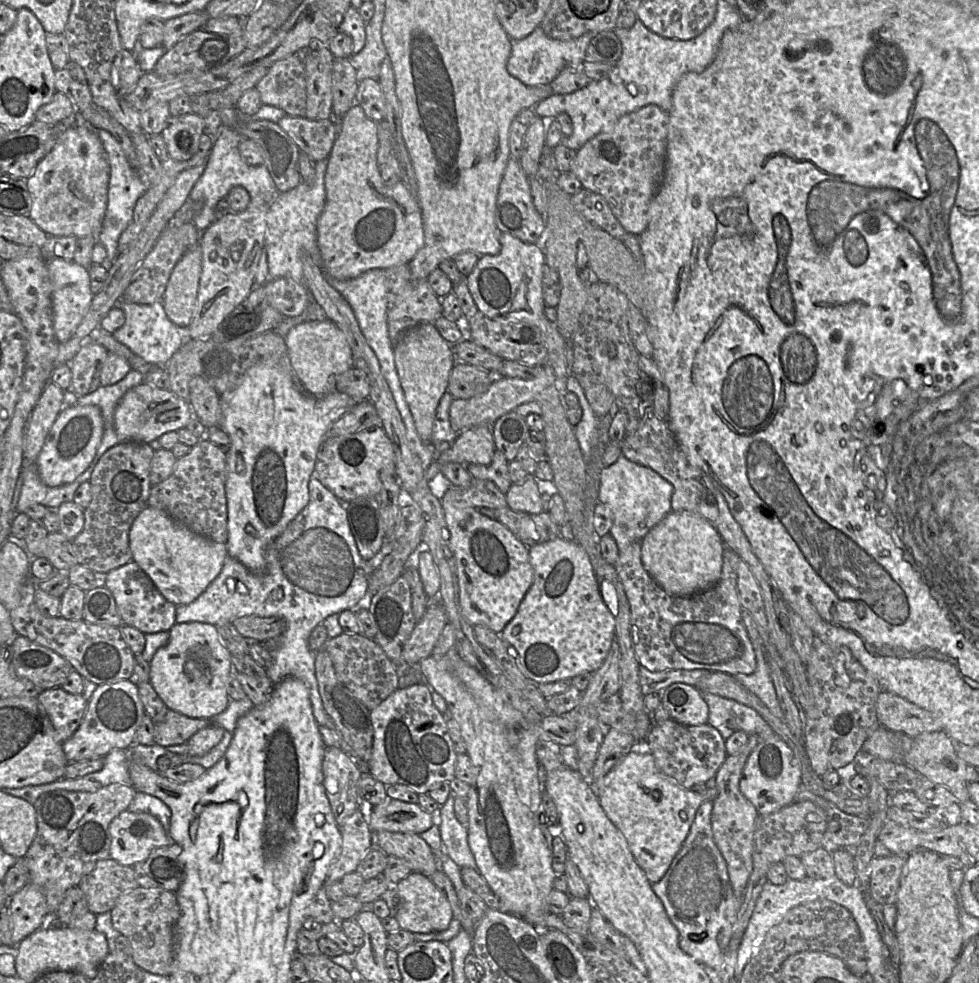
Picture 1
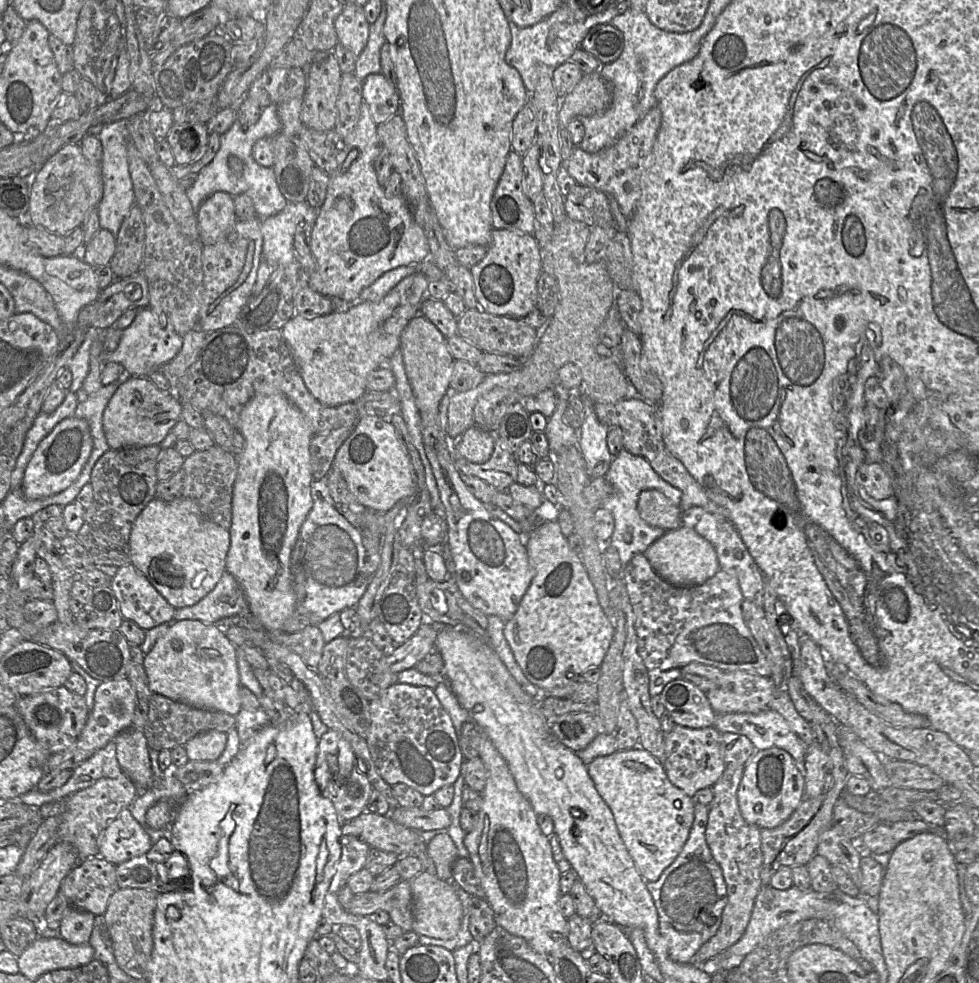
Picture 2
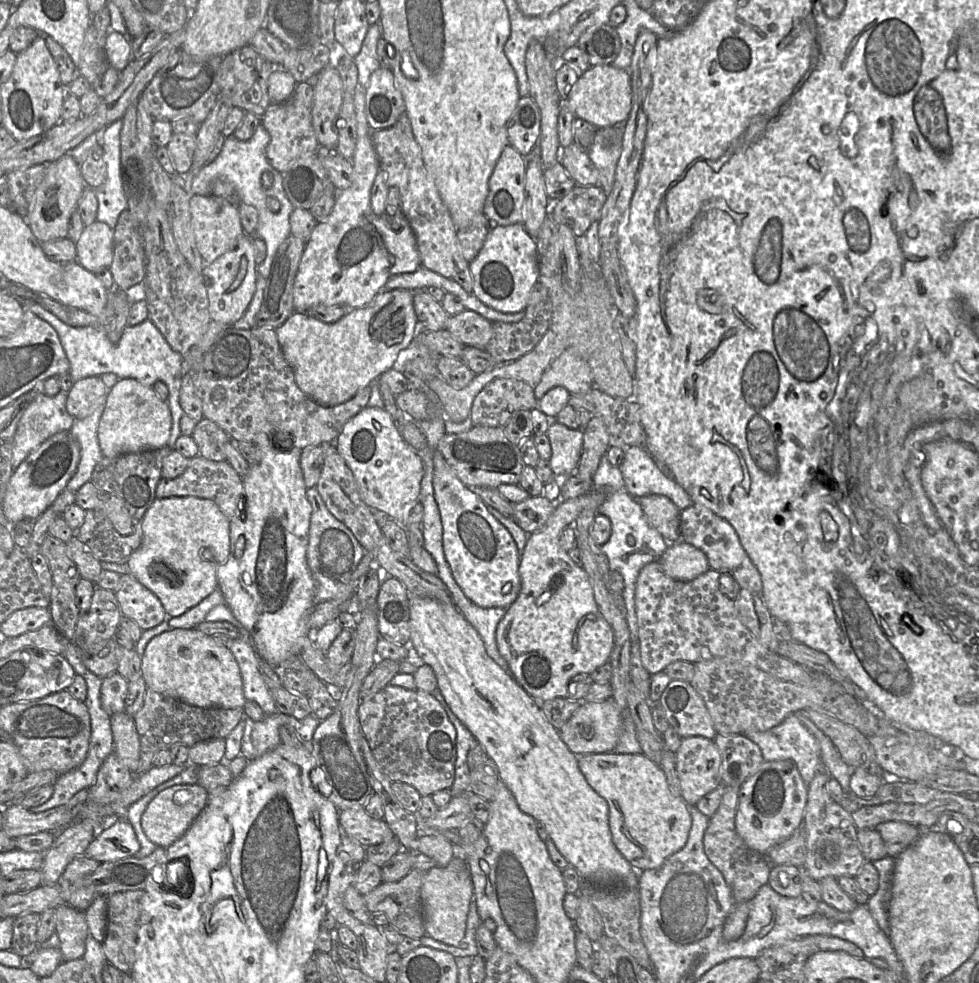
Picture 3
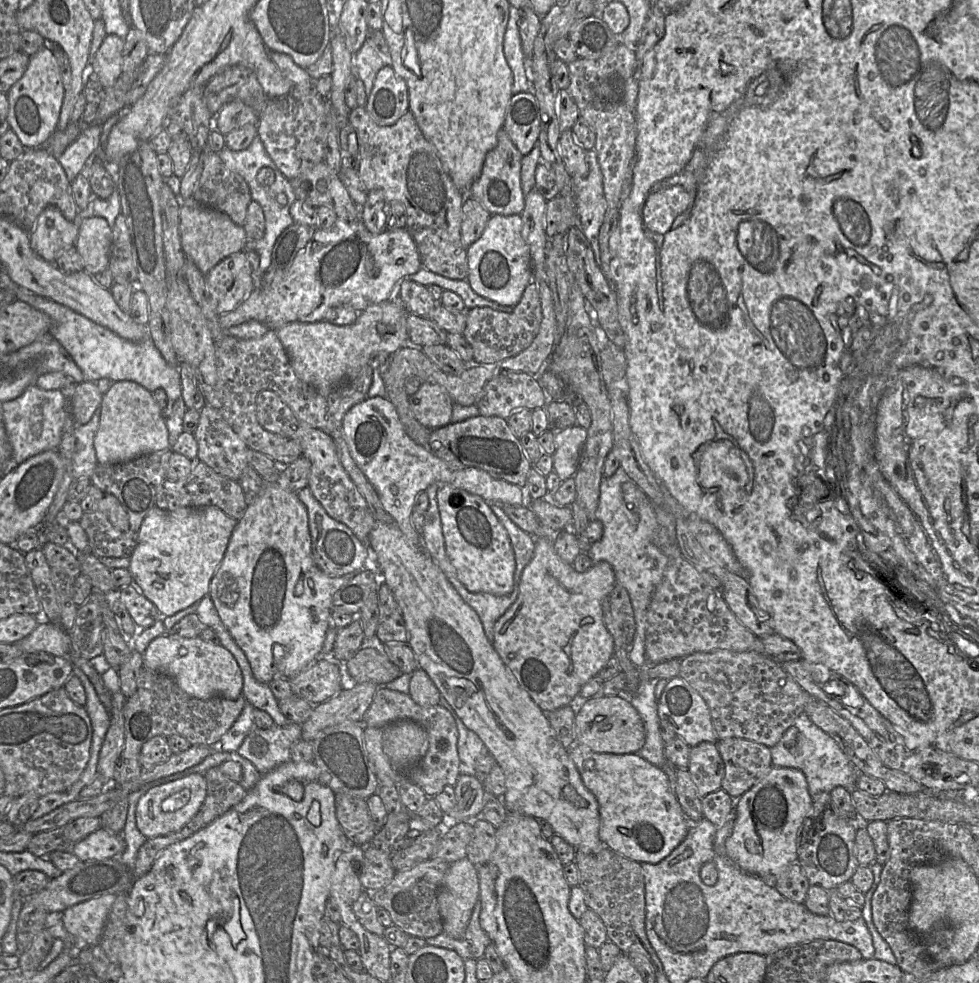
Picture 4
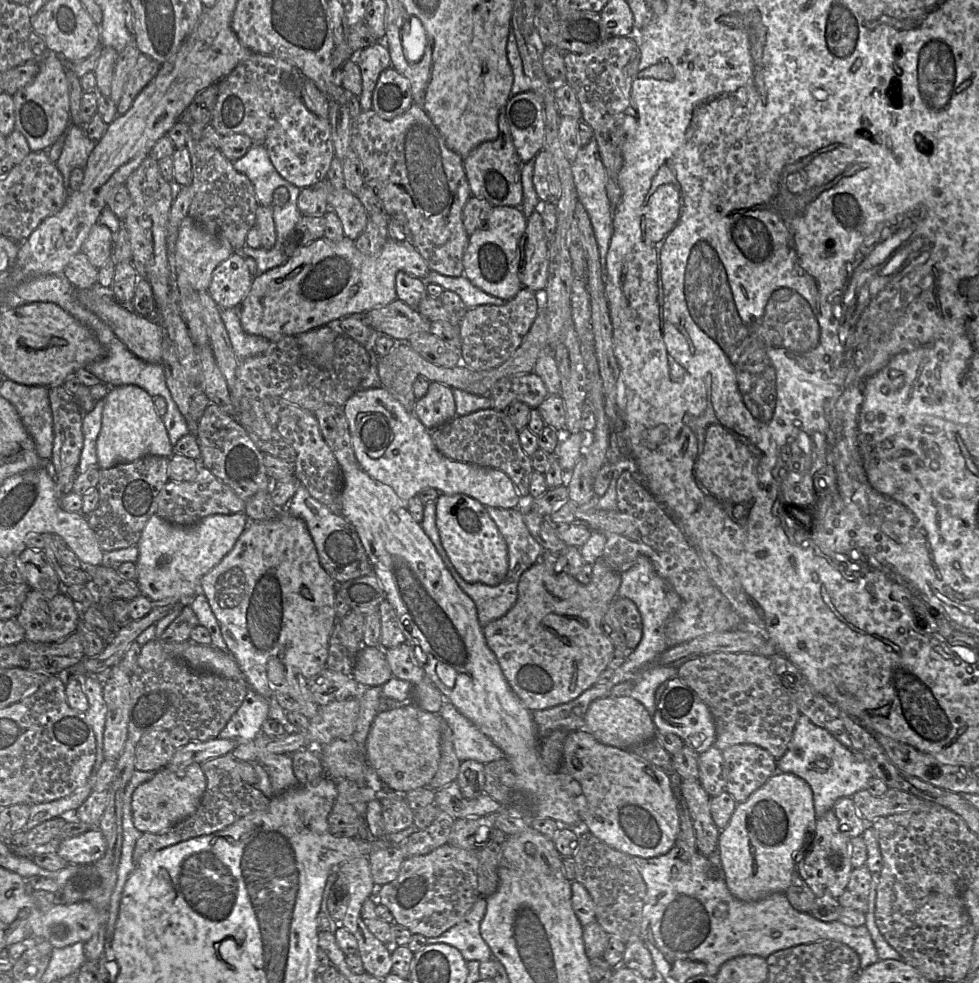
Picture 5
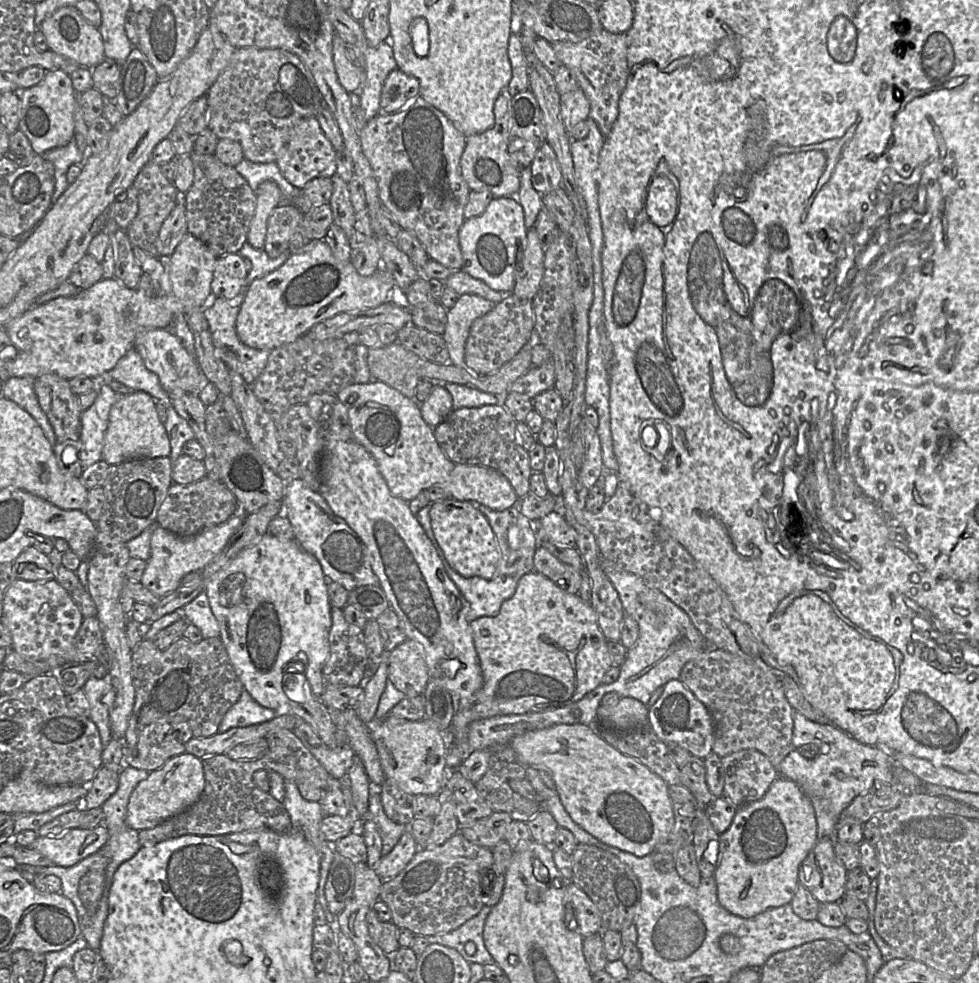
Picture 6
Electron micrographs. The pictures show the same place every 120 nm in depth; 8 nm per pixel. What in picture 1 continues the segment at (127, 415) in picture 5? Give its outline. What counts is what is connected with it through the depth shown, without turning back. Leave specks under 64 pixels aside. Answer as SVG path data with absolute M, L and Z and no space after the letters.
M142 383L127 391L119 401L114 413L114 428L121 442L151 443L165 433L186 428L193 416L189 403L171 391Z

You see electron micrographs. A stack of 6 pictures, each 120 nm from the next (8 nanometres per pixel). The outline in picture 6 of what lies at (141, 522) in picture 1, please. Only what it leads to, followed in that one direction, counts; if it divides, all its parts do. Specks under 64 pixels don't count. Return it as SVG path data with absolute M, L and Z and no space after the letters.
M236 513L225 522L203 530L192 537L179 537L157 525L151 537L151 554L140 583L158 597L162 597L181 586L182 578L194 571L201 571L225 547L230 537L244 521L243 514Z

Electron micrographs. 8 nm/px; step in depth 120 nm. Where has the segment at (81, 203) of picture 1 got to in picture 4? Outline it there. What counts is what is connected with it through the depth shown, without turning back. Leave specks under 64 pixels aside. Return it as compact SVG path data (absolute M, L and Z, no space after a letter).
M91 201L85 210L78 210L73 221L67 220L56 206L47 206L29 233L31 248L46 261L55 263L66 248L75 245L81 222L90 216Z

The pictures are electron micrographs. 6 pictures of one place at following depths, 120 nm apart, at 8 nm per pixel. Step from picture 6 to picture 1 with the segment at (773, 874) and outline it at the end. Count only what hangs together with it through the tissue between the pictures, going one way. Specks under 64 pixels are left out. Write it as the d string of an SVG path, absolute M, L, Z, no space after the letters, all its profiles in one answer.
M772 735L769 739L758 743L748 757L740 780L740 791L756 808L759 815L774 814L793 803L801 786L801 767L791 748L778 736Z

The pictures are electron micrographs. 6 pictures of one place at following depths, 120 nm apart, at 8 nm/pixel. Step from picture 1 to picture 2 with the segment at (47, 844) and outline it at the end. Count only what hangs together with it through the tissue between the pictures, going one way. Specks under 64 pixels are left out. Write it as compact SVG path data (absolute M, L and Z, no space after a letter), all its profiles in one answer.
M121 773L116 778L100 778L90 787L67 798L43 804L38 809L43 820L54 815L61 816L59 840L74 845L78 851L78 861L81 862L99 856L99 842L104 830L123 809L129 808L137 796L136 785L125 773Z

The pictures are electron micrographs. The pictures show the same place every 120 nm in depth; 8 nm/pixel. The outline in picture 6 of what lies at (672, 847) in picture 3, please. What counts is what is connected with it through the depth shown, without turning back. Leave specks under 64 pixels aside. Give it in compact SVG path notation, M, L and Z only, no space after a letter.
M579 723L557 724L548 728L527 731L519 734L511 739L509 746L514 750L516 754L516 762L519 762L524 766L530 766L536 769L543 769L550 773L555 782L555 789L559 795L561 803L563 804L571 818L581 828L586 830L588 833L596 837L601 842L616 847L620 850L629 852L635 856L643 857L651 854L657 845L668 841L675 823L672 803L668 790L669 786L661 777L652 772L647 766L640 763L635 758L620 752L615 747L607 743L597 731L595 726Z

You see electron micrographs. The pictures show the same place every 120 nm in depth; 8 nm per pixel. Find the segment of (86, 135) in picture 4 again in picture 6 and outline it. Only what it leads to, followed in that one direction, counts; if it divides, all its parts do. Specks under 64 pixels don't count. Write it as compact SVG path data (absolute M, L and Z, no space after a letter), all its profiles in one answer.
M74 137L67 145L53 148L42 154L42 158L52 162L54 166L55 187L52 195L52 204L58 200L69 186L67 182L69 167L73 164L82 165L87 154L88 147L86 151L79 150Z

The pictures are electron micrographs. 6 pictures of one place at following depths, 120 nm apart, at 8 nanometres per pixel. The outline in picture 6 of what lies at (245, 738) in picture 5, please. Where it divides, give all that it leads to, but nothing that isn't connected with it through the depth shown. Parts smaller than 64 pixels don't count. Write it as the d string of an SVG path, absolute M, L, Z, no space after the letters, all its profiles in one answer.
M243 690L238 701L224 715L218 732L224 733L231 728L261 724L275 717L274 710L261 706Z

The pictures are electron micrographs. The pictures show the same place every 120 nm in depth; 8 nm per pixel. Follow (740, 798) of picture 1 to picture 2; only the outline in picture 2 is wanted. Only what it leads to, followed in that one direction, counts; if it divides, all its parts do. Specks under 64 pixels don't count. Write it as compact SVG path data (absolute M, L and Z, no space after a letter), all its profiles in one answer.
M739 763L726 765L723 774L712 786L714 798L709 805L709 819L705 838L714 859L721 867L727 885L728 900L718 931L696 952L692 958L694 965L702 965L742 938L752 916L756 896L763 887L760 878L763 865L761 829L744 820L738 805L737 792L744 769L745 766Z

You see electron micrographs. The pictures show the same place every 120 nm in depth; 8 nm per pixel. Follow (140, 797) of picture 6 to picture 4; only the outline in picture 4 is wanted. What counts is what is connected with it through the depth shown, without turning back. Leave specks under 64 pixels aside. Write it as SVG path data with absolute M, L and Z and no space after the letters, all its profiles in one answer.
M192 773L178 780L155 786L138 801L136 807L137 828L147 839L178 832L198 813L206 795L206 778L199 773Z

